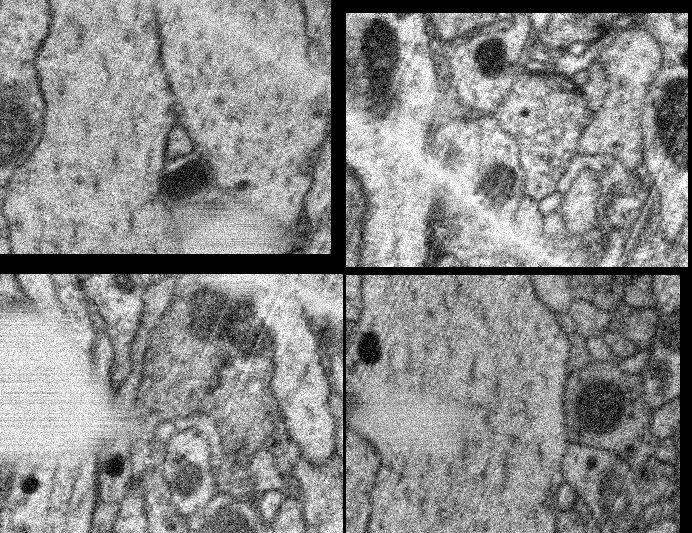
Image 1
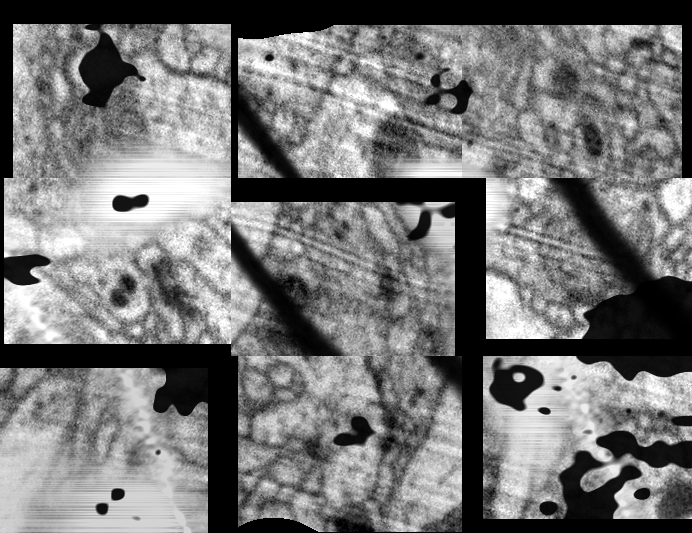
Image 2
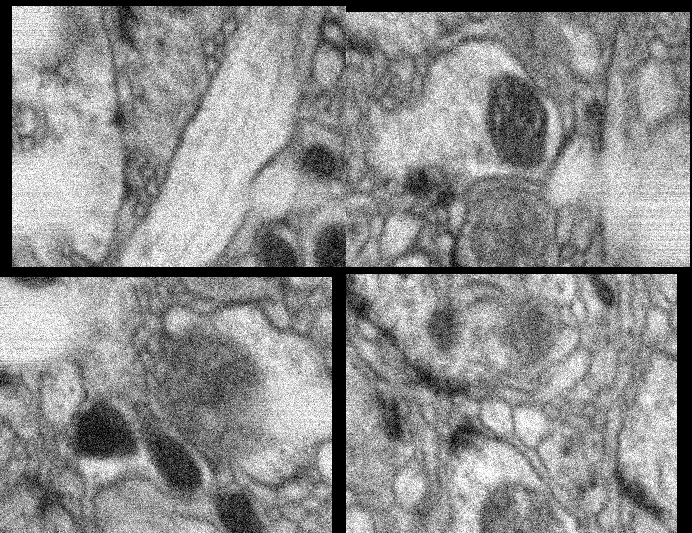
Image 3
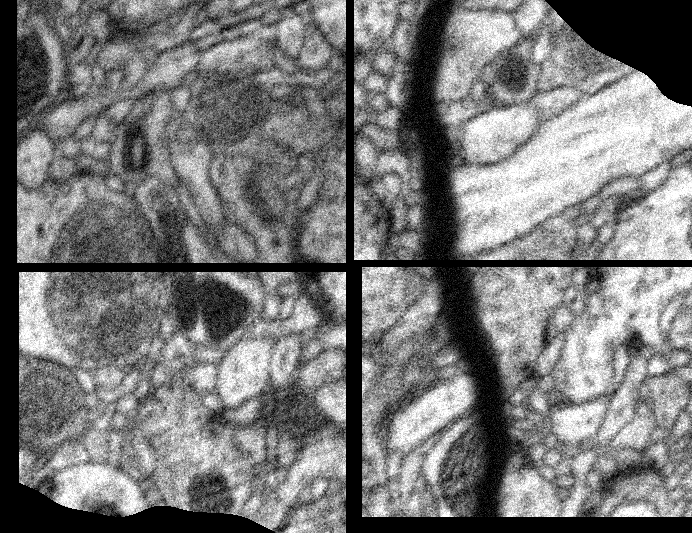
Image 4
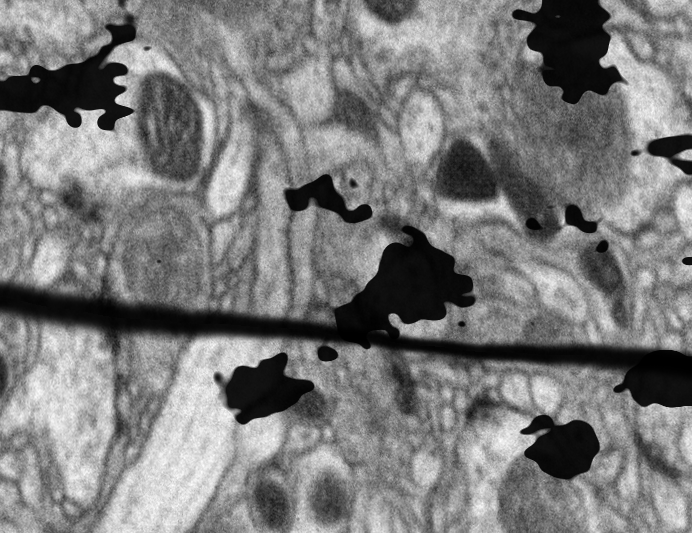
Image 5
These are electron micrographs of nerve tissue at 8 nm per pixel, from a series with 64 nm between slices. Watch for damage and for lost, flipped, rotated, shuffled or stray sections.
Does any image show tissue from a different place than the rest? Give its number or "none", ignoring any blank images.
1

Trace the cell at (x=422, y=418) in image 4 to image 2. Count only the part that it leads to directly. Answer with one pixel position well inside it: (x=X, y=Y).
(x=677, y=194)

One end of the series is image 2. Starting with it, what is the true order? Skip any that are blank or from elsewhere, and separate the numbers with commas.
2, 3, 5, 4

